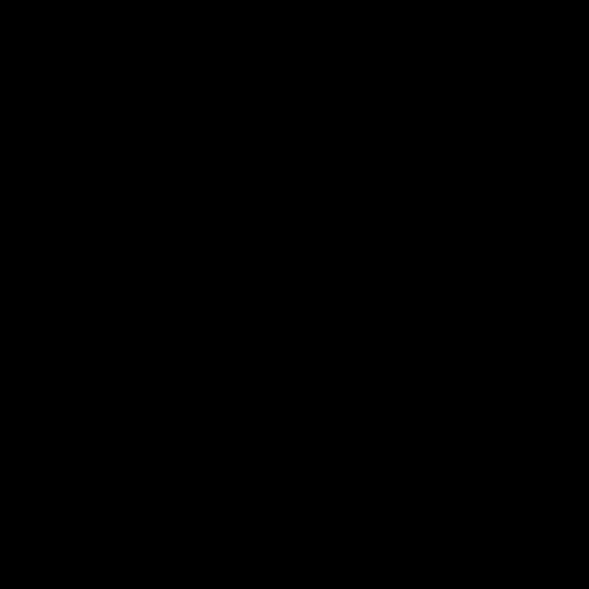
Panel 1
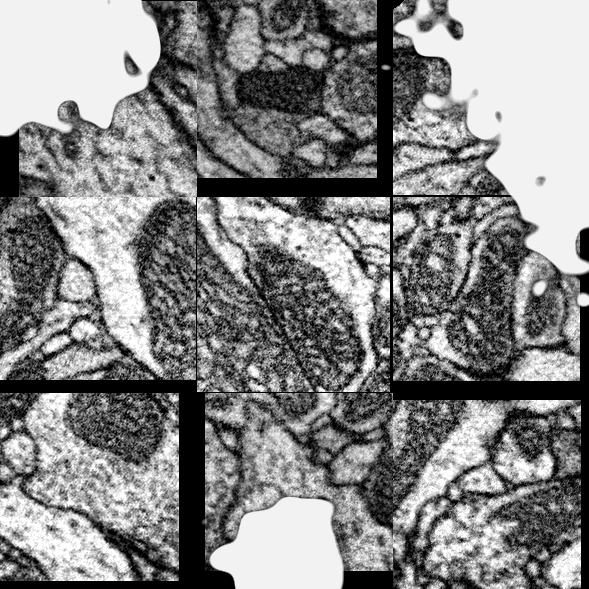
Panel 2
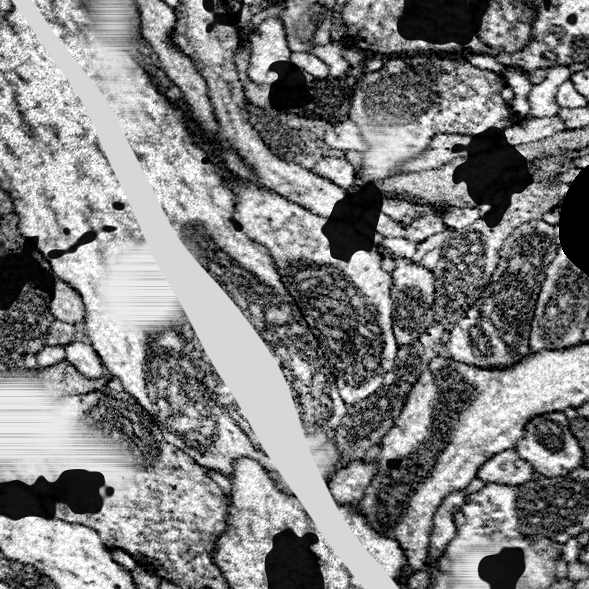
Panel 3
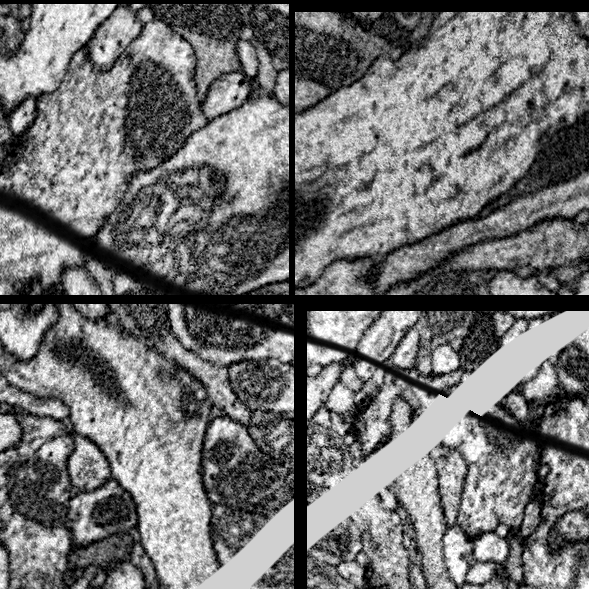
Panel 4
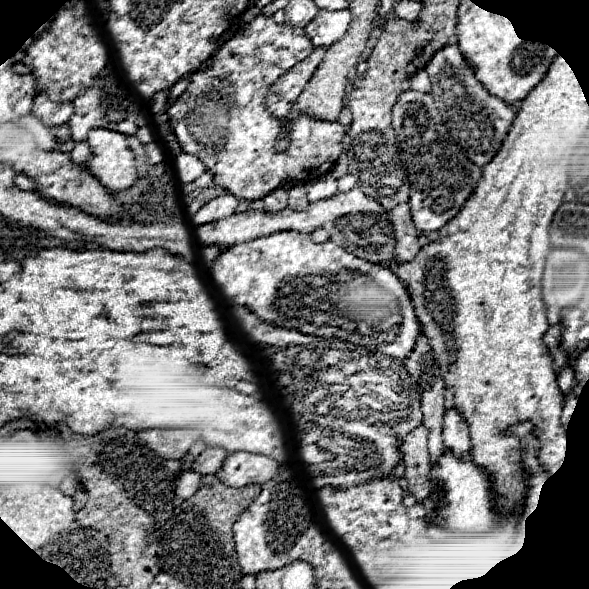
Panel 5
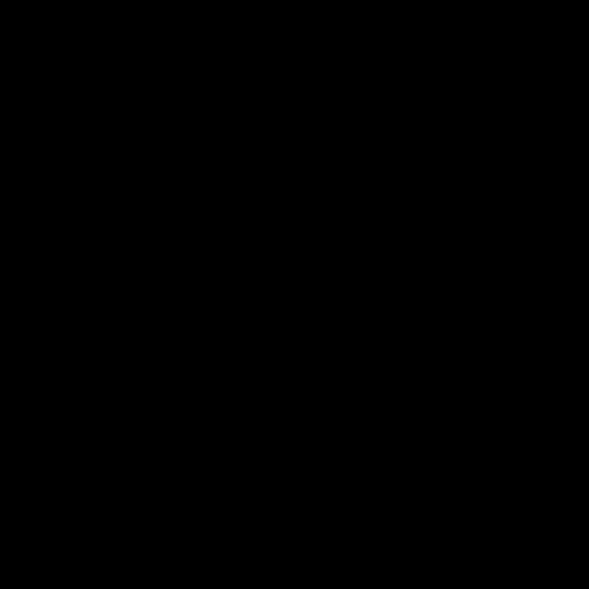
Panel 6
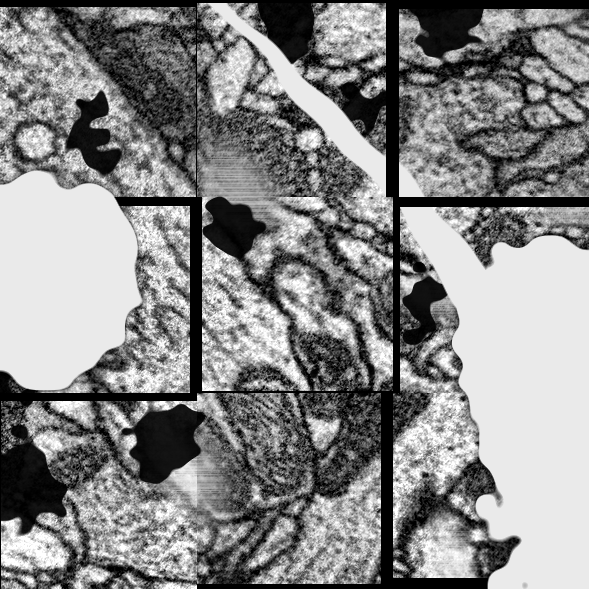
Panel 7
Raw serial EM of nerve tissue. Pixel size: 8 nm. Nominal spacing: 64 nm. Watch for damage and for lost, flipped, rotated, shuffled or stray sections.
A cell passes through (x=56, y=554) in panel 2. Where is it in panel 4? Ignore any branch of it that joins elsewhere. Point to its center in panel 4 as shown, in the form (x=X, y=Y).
(x=64, y=18)

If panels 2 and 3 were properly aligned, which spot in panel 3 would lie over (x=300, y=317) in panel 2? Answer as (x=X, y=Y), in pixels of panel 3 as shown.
(x=320, y=309)

